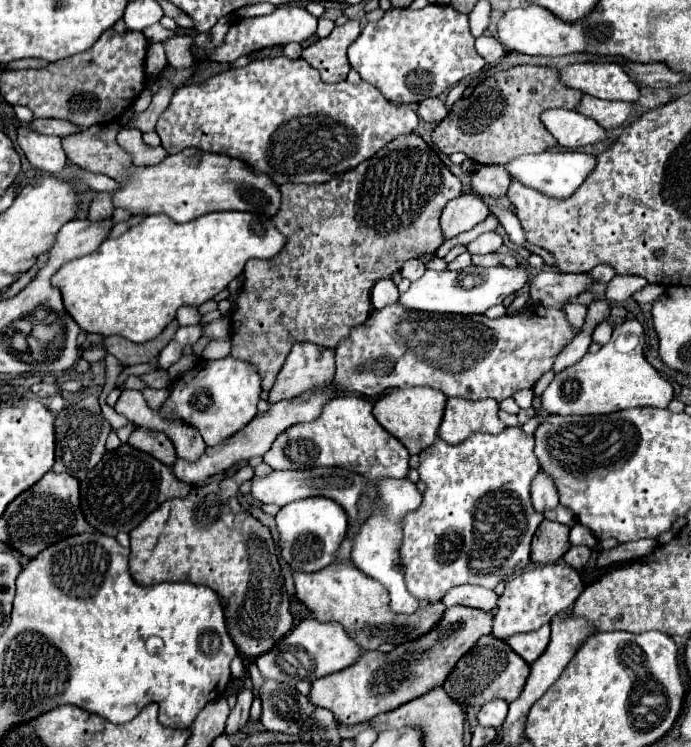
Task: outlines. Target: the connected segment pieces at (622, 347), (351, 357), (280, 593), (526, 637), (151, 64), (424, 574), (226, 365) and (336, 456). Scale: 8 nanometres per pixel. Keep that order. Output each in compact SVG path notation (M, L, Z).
M636 320L614 326L612 340L596 354L588 352L574 366L556 374L542 394L542 408L548 414L610 414L634 406L666 408L674 392L644 358L644 330Z
M392 304L386 306L382 310L374 310L370 314L370 318L366 320L366 324L362 324L362 328L352 328L350 336L346 340L342 340L336 346L336 380L334 386L338 386L342 392L358 392L364 396L378 396L388 388L412 388L412 386L430 386L440 390L446 396L458 396L458 398L466 398L466 400L482 400L482 398L492 398L496 402L502 402L504 398L510 398L516 390L522 388L532 388L554 364L556 356L562 352L562 348L566 344L572 342L572 338L580 332L580 328L572 328L572 324L568 322L566 316L566 306L530 306L526 312L516 314L516 316L500 316L496 320L490 320L484 314L470 314L470 316L458 316L458 314L422 314L422 312L404 312L404 308L400 304Z
M246 465L232 478L214 480L202 488L194 488L186 498L174 498L156 508L130 532L130 574L142 586L160 582L192 582L212 588L226 600L226 626L234 644L242 654L256 658L268 652L292 630L292 614L270 530L238 502L240 484L253 476L254 469Z
M544 624L540 630L510 636L506 642L518 656L522 656L528 664L532 664L536 658L540 658L540 654L546 650L550 642L550 626Z
M150 44L148 46L148 56L146 56L146 76L150 78L150 82L154 82L160 72L166 66L166 56L164 56L164 48L162 44Z
M512 426L500 434L478 432L456 446L438 438L420 452L418 470L426 492L422 494L420 508L402 518L402 544L398 548L406 588L418 600L438 602L448 590L462 584L494 588L530 564L530 540L544 520L530 502L530 484L540 470L534 456L534 436L524 434L520 426Z
M230 356L222 360L198 362L190 372L174 380L170 388L172 388L172 394L162 404L160 412L176 414L184 422L198 428L208 446L214 446L230 438L238 430L242 430L256 416L256 404L262 392L260 376L256 368L248 362L234 360Z
M338 396L324 404L322 414L312 422L300 422L284 430L272 444L272 448L264 454L264 462L272 470L306 470L312 466L344 466L354 470L366 478L406 478L408 474L408 450L390 436L372 416L372 404L358 396Z

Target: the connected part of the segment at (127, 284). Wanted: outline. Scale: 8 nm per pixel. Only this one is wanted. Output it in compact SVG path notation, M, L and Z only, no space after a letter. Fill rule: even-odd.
M208 212L196 220L176 224L166 216L146 216L118 238L106 238L92 254L64 264L54 276L52 284L60 288L68 314L86 332L102 336L120 334L132 342L148 342L156 338L182 306L200 306L222 292L242 270L250 258L270 260L286 246L286 236L278 232L270 216L252 212Z

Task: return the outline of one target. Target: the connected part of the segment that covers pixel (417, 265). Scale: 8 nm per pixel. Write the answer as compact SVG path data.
M408 260L408 262L404 262L404 266L400 270L400 274L408 280L418 280L424 272L426 272L426 266L422 264L422 260Z

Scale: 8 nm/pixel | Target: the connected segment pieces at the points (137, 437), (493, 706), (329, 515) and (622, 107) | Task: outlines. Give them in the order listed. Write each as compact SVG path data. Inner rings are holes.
M136 428L130 438L128 438L128 444L132 448L138 448L150 456L154 456L156 460L160 460L162 464L170 466L174 464L174 458L176 458L176 452L174 452L174 446L172 442L160 434L160 432L154 432L154 430L148 430L148 428Z
M492 700L492 702L484 704L482 710L478 712L478 724L500 728L506 718L506 712L508 712L508 704L504 700Z
M304 498L286 504L276 514L276 528L280 532L280 546L284 560L300 572L316 572L338 558L338 548L348 532L346 512L328 498Z
M584 96L576 110L596 120L604 130L612 130L622 126L636 112L636 108L638 104L632 104L632 102L612 102L612 100L606 102L594 96Z

